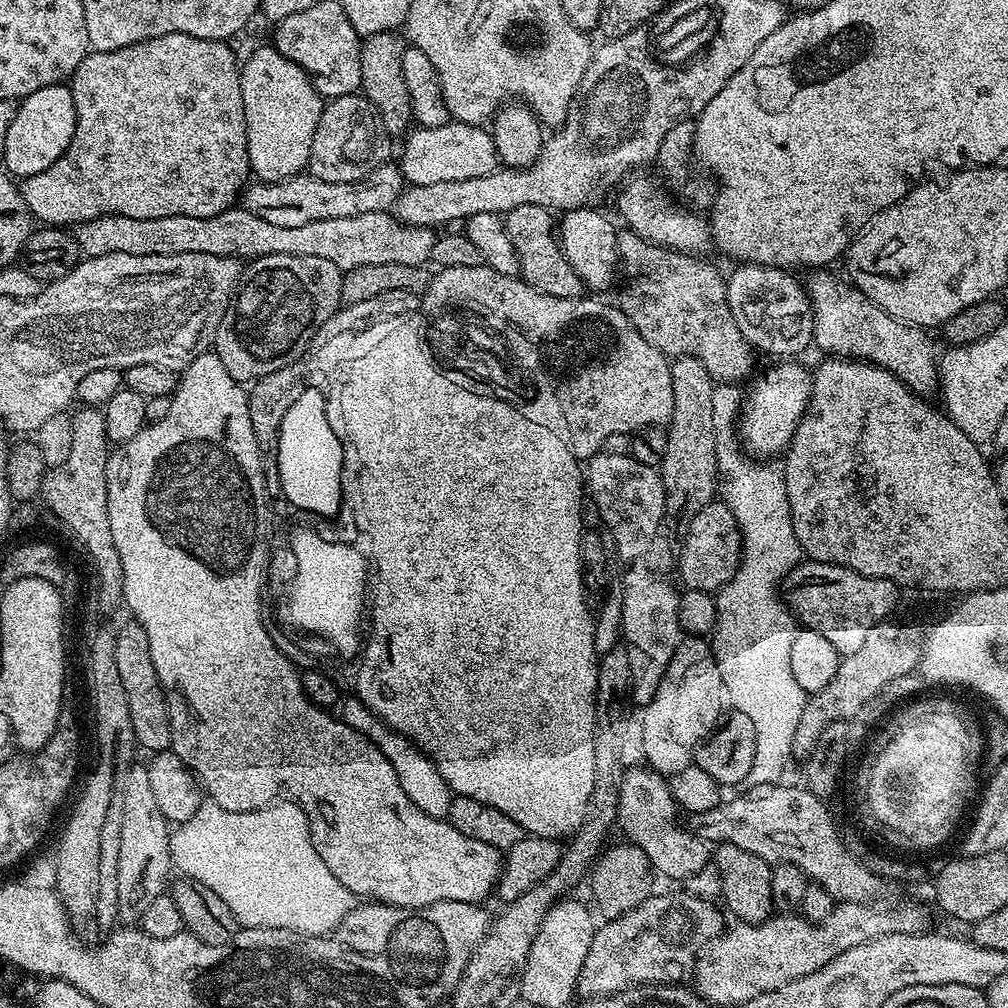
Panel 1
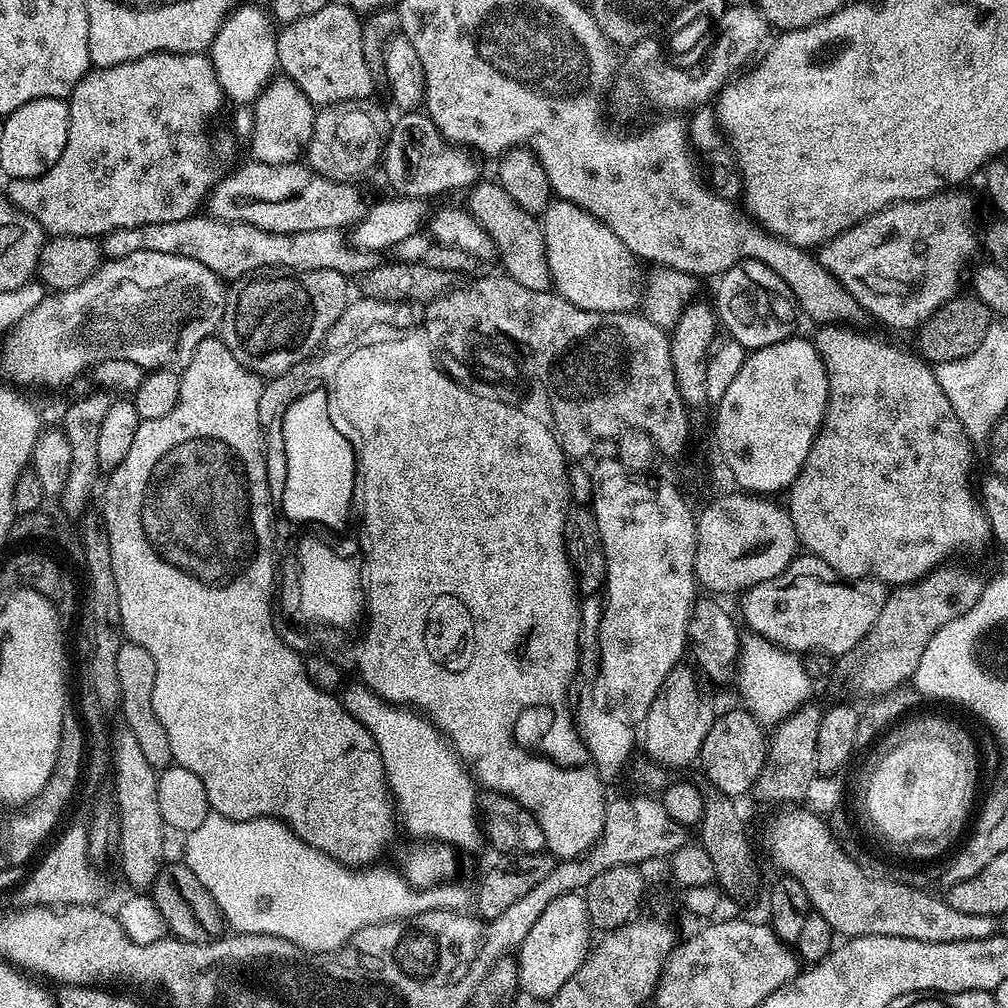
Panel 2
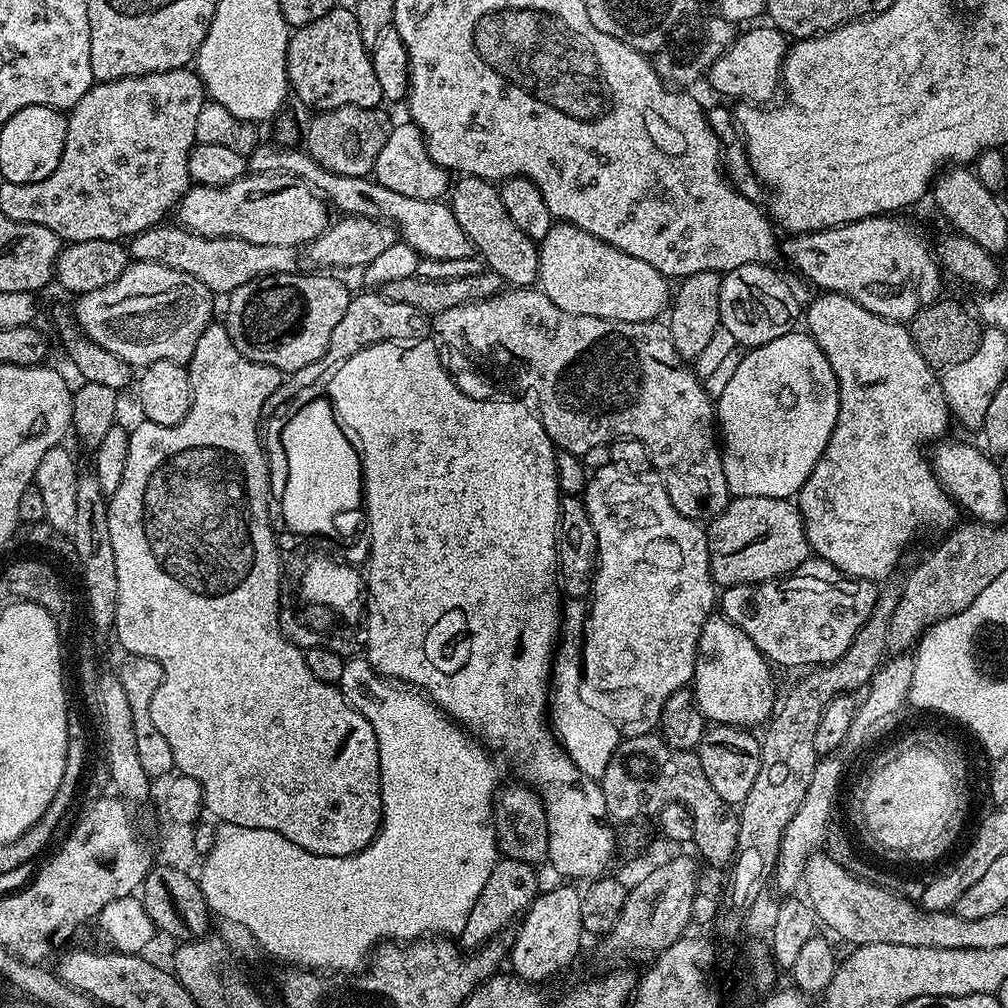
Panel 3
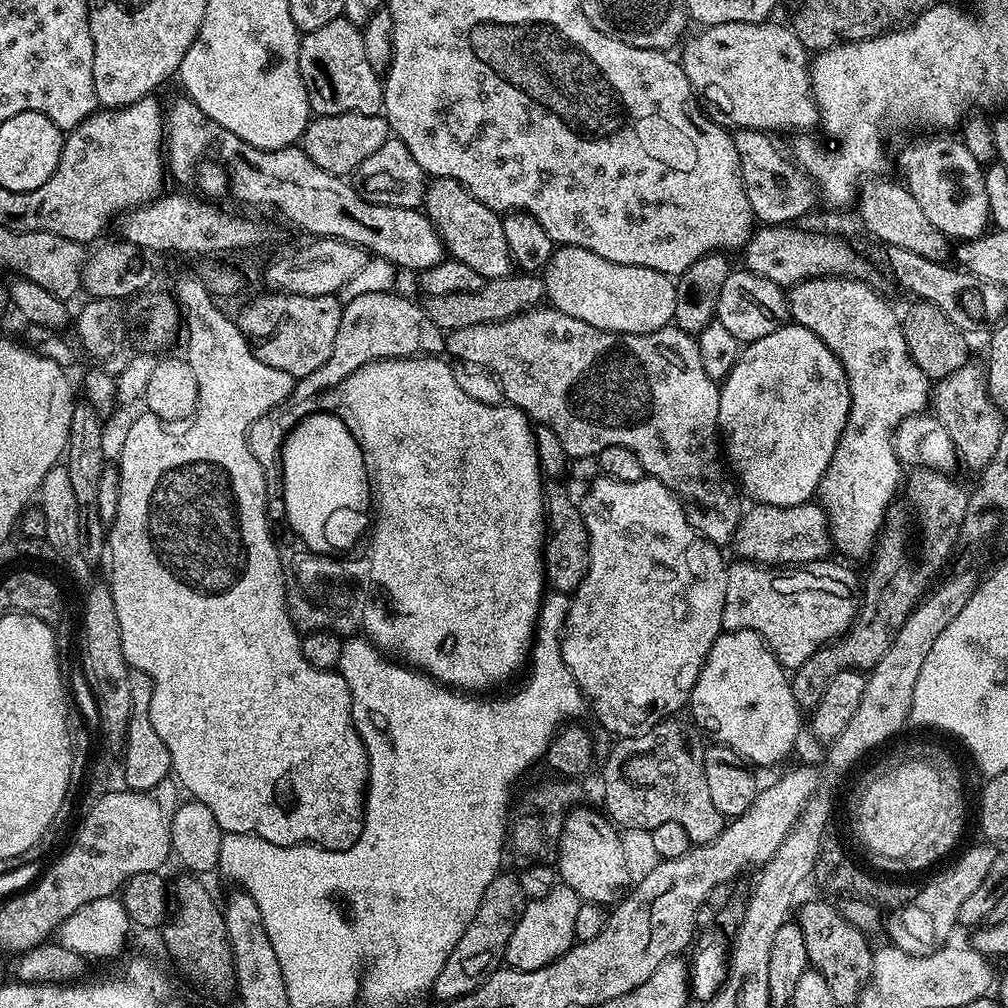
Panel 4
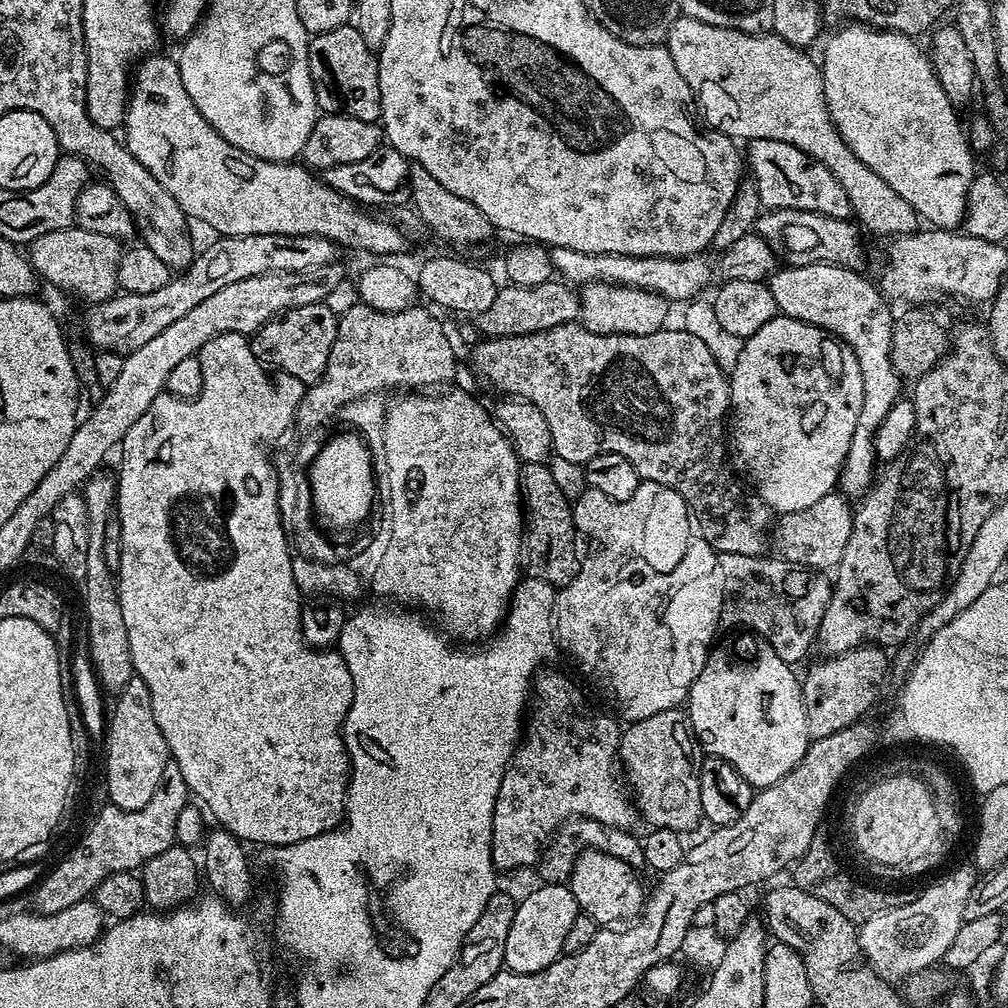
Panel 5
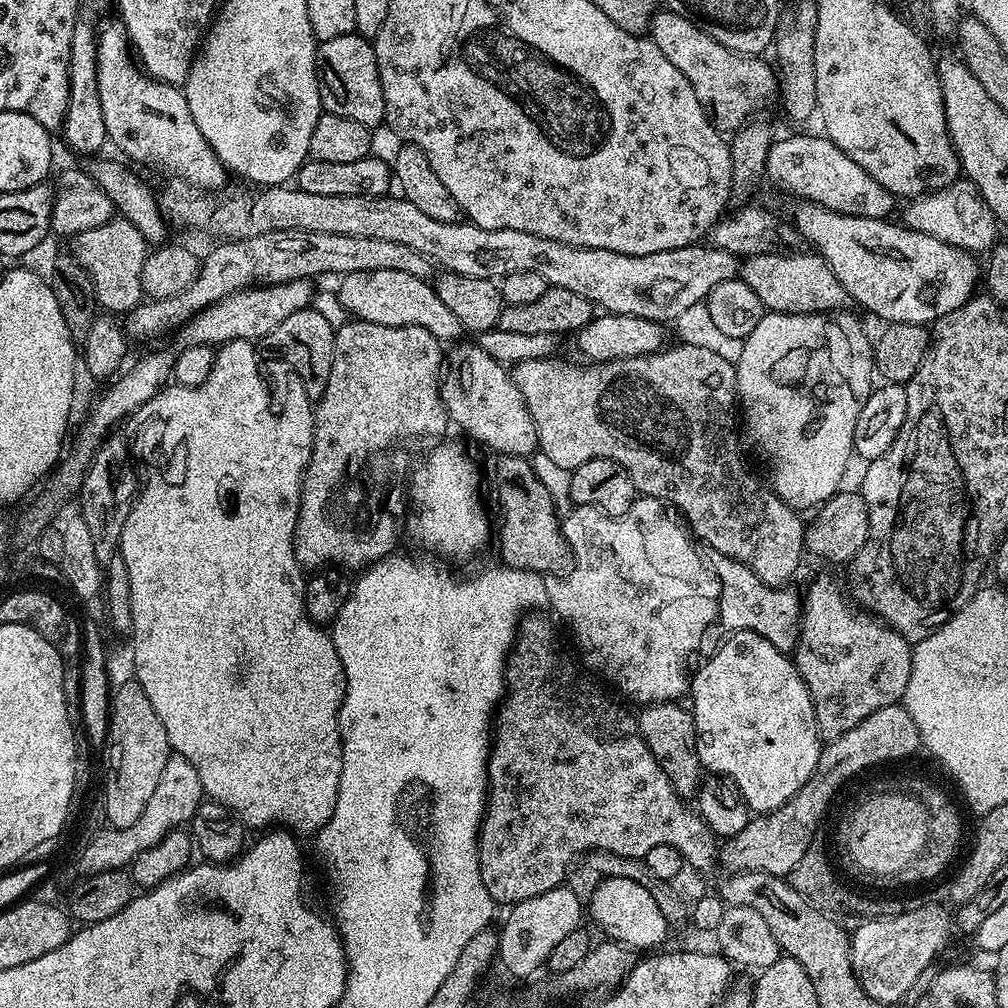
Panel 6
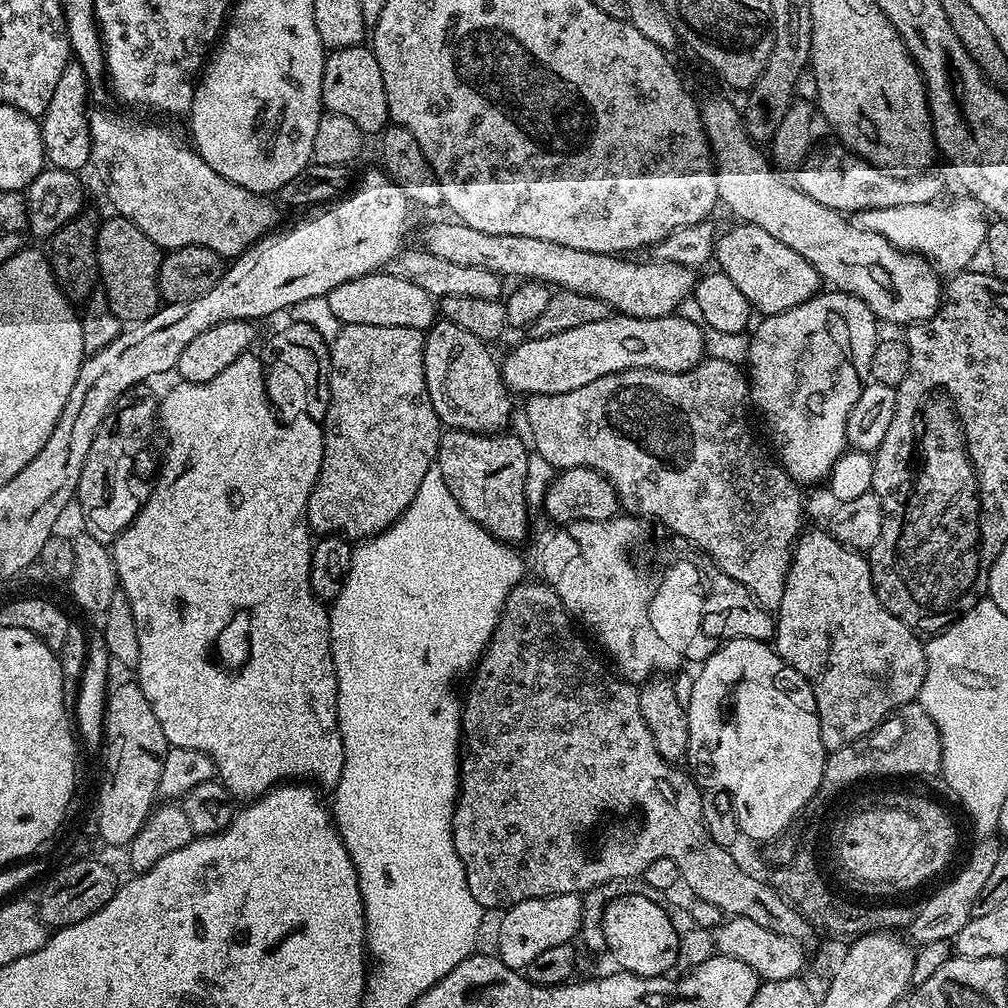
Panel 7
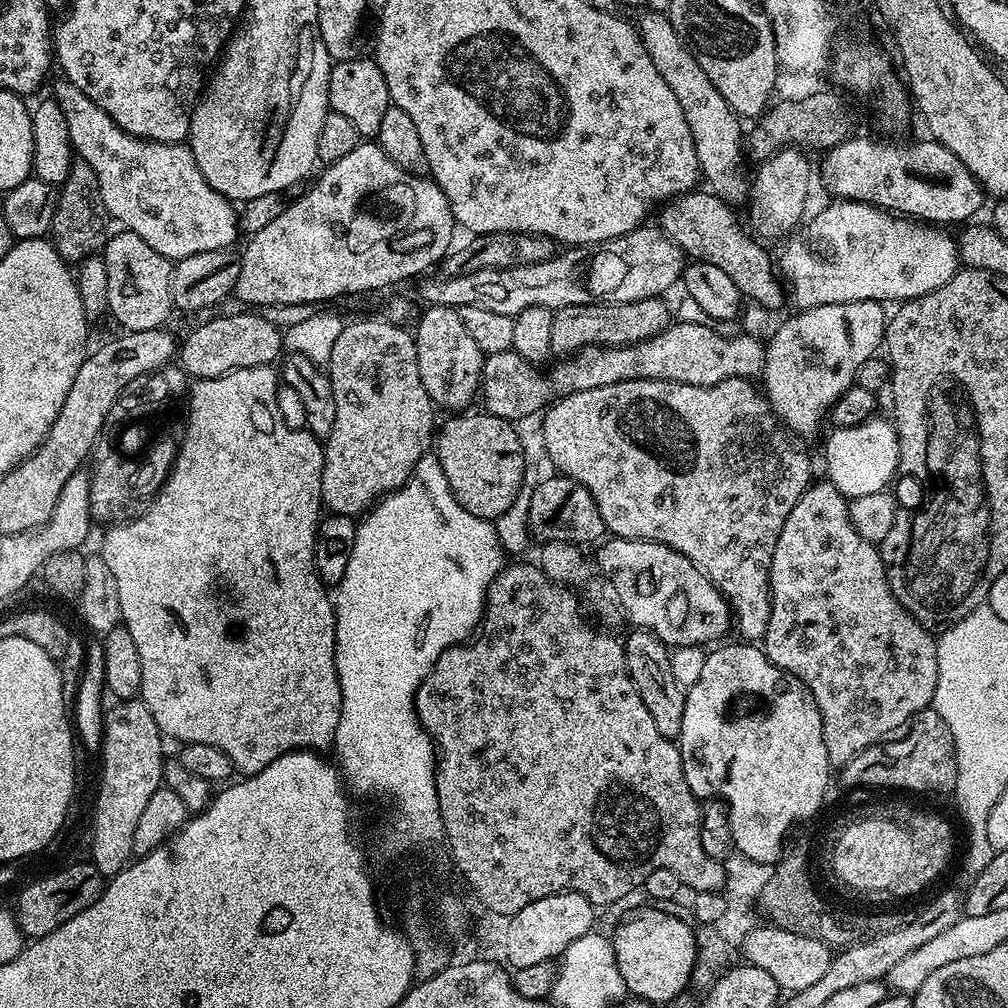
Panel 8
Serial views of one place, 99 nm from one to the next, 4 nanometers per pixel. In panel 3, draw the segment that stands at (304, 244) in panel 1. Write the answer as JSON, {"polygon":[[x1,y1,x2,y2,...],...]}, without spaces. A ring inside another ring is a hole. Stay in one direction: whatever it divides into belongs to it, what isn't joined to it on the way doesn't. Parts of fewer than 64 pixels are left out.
{"polygon":[[157,226,147,228,127,241,128,255,133,261,158,262,170,266,174,270,182,270,198,282,205,284,214,294,227,294,246,282,256,280,260,276,277,276,280,272,295,272,298,268,297,249,290,246,258,246,254,242,246,242,242,238,206,238,194,234,190,230,179,226]]}

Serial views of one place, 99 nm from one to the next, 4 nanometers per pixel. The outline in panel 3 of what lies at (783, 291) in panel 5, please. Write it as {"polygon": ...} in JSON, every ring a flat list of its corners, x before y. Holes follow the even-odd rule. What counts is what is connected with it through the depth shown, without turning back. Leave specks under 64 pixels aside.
{"polygon":[[824,292,816,295,820,296,814,297,812,305,809,308,807,305,806,308,806,320,808,316,806,331,812,337,812,341,822,350,822,354,826,354,837,380,840,381,840,405,838,406,838,422,830,434,830,442,826,442,826,450,822,450,822,458,818,458,814,470,810,470,810,478,806,478,806,482,800,488,798,507,806,526,808,547,819,559,830,562,835,568,845,572,847,576,854,576,858,580,881,582,880,580,886,579,895,570,900,555,907,550,908,543,923,528,933,528,934,531,940,532,939,534,944,534,957,523,956,512,958,513,958,505,948,495,947,489,938,482,938,478,932,473,929,457,926,452,920,449,920,444,929,443,928,445,931,445,947,433,944,431,948,428,950,411,943,394,941,377,938,375,937,369,932,368,926,362,926,358,922,358,918,346,912,340,911,331,901,321,882,318,878,314,863,308,858,301,843,296,840,292]]}

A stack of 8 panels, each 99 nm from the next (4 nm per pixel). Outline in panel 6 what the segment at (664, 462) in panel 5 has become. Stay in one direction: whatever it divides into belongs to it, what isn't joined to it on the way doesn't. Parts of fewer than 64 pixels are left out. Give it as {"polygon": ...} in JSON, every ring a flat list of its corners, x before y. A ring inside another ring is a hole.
{"polygon":[[680,342,671,348,665,346,659,352,651,352,645,356,632,358,618,358,603,362,588,362,580,364,559,364,556,358,544,360,522,361,511,369,512,381,522,390,522,398,526,398,526,406,530,410,530,418,534,418,536,427,536,443,538,451,546,454,554,462,555,466,562,466,569,470,582,466,582,462,590,462,594,458,606,458,618,462,630,474,637,493,640,496,653,496,659,500,665,500,667,504,679,510,684,517,693,537,701,545,709,544,720,556,729,556,738,562,742,562,762,582,766,582,772,588,778,588,789,583,788,579,800,568,800,559,806,556,804,546,805,521,800,521,801,513,791,508,787,502,776,492,775,488,764,484,744,465,744,456,736,449,736,424,738,428,738,393,736,390,736,365,731,364,714,354,714,351,703,349,702,346]]}

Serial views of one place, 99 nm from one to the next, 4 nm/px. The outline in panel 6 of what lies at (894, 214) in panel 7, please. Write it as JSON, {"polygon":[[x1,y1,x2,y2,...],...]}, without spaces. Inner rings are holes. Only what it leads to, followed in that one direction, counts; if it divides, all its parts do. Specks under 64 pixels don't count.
{"polygon":[[958,178,944,188,925,191,923,196,909,199,907,204,908,209,904,212,902,223,913,232,930,234,950,246,973,254,987,253,992,245,997,243,996,215,992,213,990,206,986,206,982,194,967,178]]}

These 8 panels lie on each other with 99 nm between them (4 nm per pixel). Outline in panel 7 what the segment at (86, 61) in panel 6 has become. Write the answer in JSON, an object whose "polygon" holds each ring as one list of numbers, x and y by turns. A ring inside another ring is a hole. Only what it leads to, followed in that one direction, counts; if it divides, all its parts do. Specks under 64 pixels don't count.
{"polygon":[[70,62,62,70,62,78,58,78,58,86,54,86,50,106,46,106,44,115,39,121,44,143,44,159,51,167,70,170,77,174,83,173,84,167,86,169,89,167,92,158,92,143,88,129,89,111,88,79,80,64]]}

